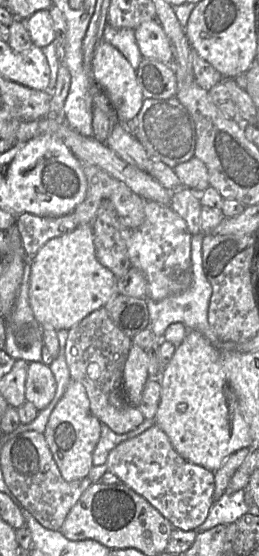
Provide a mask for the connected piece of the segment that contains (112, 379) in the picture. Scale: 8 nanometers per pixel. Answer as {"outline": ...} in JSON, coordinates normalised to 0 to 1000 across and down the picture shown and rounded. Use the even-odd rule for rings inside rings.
{"outline":[[[394,552],[263,594],[255,653],[274,682],[313,689],[347,723],[355,745],[448,781],[483,781],[552,761],[552,745],[506,728],[475,701],[475,669],[510,613]]]}

